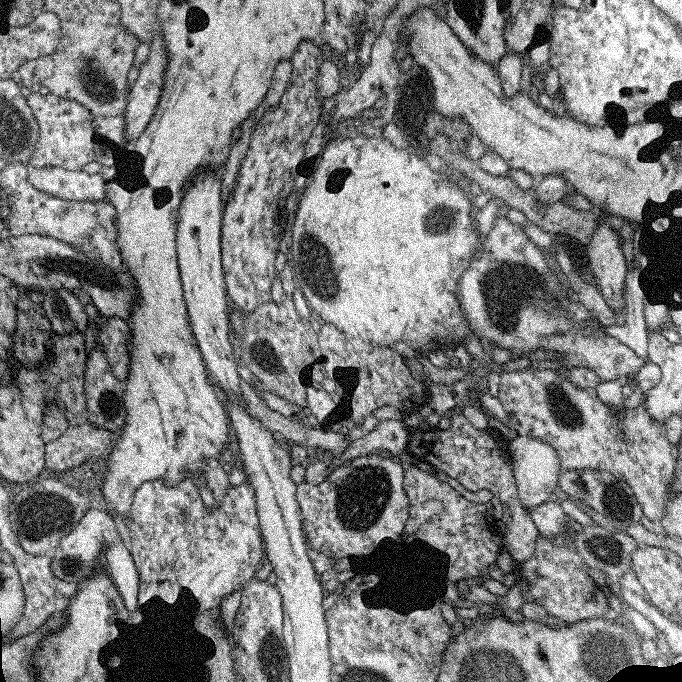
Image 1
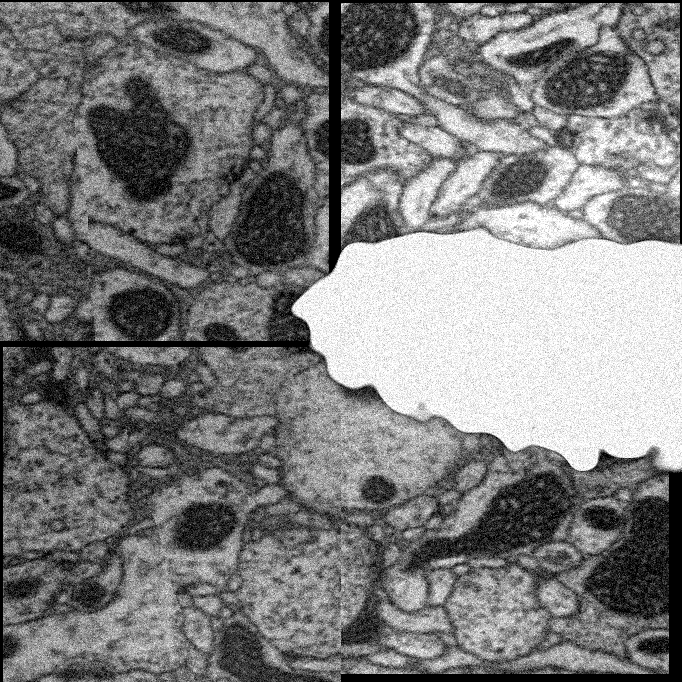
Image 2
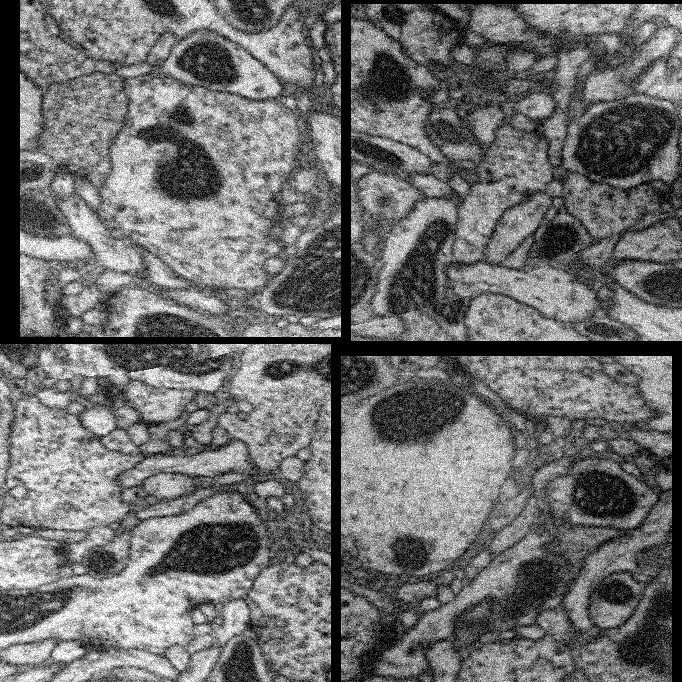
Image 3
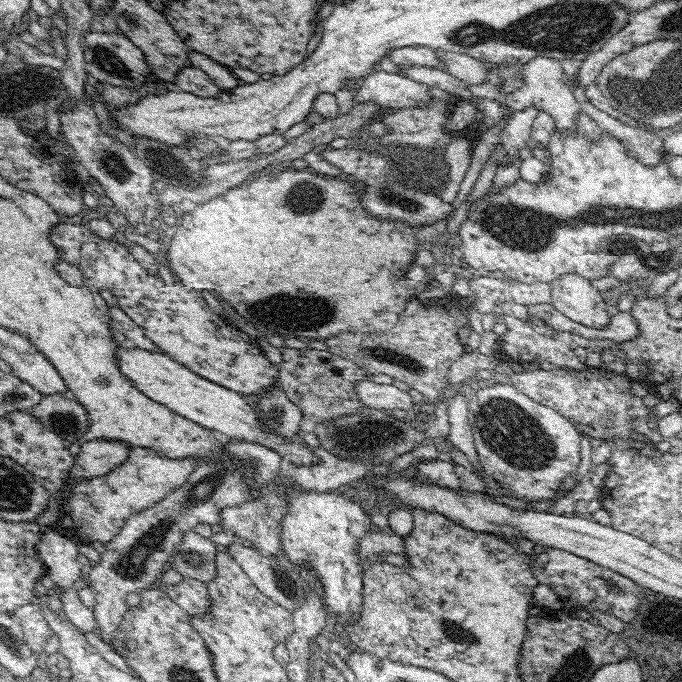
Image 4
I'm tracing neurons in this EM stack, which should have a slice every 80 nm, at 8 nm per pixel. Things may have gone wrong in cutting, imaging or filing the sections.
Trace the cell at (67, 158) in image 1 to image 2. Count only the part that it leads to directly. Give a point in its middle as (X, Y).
(637, 138)

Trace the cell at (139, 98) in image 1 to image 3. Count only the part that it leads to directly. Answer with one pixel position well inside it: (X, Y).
(660, 285)

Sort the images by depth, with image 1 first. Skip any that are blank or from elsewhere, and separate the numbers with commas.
1, 4, 3, 2

